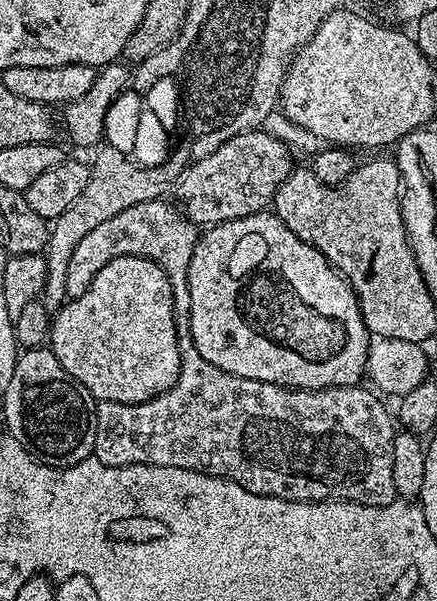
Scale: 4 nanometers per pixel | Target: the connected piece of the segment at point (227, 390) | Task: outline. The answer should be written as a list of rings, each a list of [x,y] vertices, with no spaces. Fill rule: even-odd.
[[[159,197],[147,198],[151,199],[120,207],[78,243],[77,249],[73,249],[73,257],[69,257],[69,277],[65,277],[65,289],[68,299],[81,297],[81,293],[89,289],[93,277],[97,277],[97,273],[101,273],[101,269],[105,269],[105,265],[109,265],[109,261],[115,257],[136,255],[154,261],[169,279],[173,309],[177,313],[175,328],[181,357],[179,376],[169,390],[144,403],[100,402],[95,409],[94,458],[114,467],[140,463],[200,471],[203,475],[217,475],[221,479],[233,481],[258,495],[281,497],[298,503],[342,501],[380,507],[396,502],[393,441],[397,434],[397,423],[392,412],[391,415],[387,412],[386,405],[382,403],[384,400],[374,390],[356,385],[328,387],[326,391],[296,391],[294,387],[282,387],[276,383],[225,373],[225,369],[205,361],[205,357],[197,353],[197,345],[191,336],[187,274],[201,231],[176,204],[174,207],[163,199],[155,199]]]

